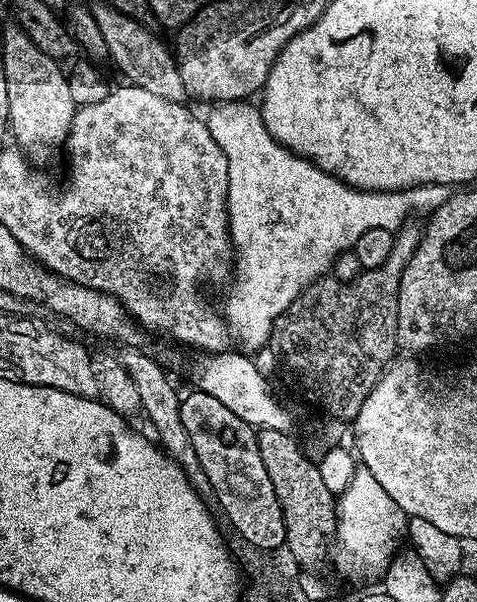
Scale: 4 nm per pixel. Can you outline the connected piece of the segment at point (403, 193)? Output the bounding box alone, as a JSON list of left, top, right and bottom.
[207,101,451,351]

